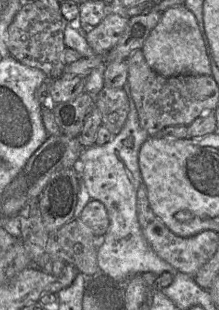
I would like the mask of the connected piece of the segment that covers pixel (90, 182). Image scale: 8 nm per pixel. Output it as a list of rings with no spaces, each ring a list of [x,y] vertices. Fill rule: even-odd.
[[[125,92],[129,103],[127,120],[119,132],[108,143],[83,149],[74,168],[78,173],[79,192],[74,218],[78,219],[83,208],[91,201],[100,201],[107,209],[109,227],[103,244],[97,252],[100,270],[114,283],[125,284],[134,275],[152,272],[175,275],[178,270],[161,259],[146,241],[137,215],[137,192],[142,182],[138,155],[142,144],[150,137],[141,127],[133,97]]]

